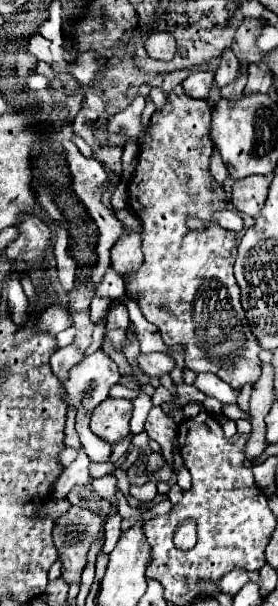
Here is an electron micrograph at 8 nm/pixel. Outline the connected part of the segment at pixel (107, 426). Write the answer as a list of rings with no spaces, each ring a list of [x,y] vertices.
[[[107,397],[91,413],[91,425],[89,427],[97,437],[115,445],[119,439],[129,435],[131,411],[133,411],[131,401]]]

